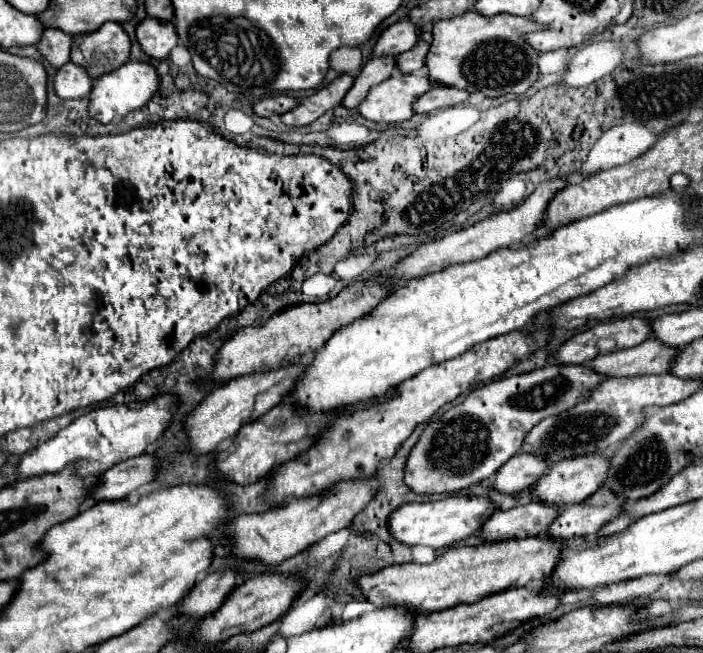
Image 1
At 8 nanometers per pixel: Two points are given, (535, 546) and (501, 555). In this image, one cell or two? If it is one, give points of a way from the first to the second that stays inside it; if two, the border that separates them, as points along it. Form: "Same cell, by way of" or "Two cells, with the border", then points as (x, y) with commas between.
Same cell, by way of (518, 551)

